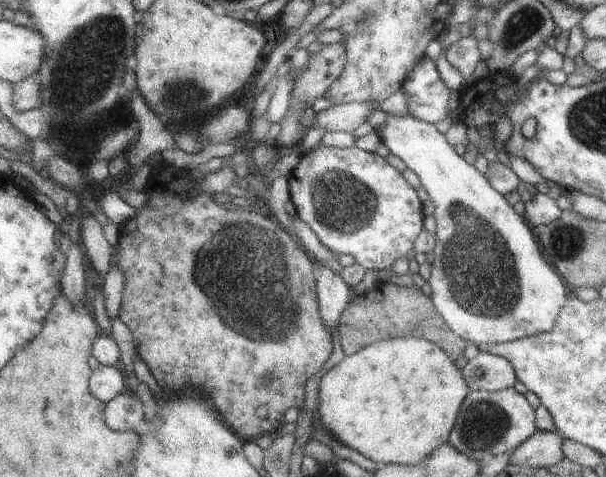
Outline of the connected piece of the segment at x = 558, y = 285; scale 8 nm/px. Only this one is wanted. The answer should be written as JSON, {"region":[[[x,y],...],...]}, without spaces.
{"region":[[[410,115],[385,116],[383,124],[375,130],[380,143],[416,174],[428,195],[428,201],[435,207],[432,213],[435,219],[435,244],[431,252],[433,263],[427,282],[432,307],[449,330],[466,343],[472,342],[475,345],[509,342],[550,331],[569,294],[569,288],[542,254],[532,228],[512,210],[503,195],[490,187],[486,178],[472,164],[454,152],[433,124]]]}

